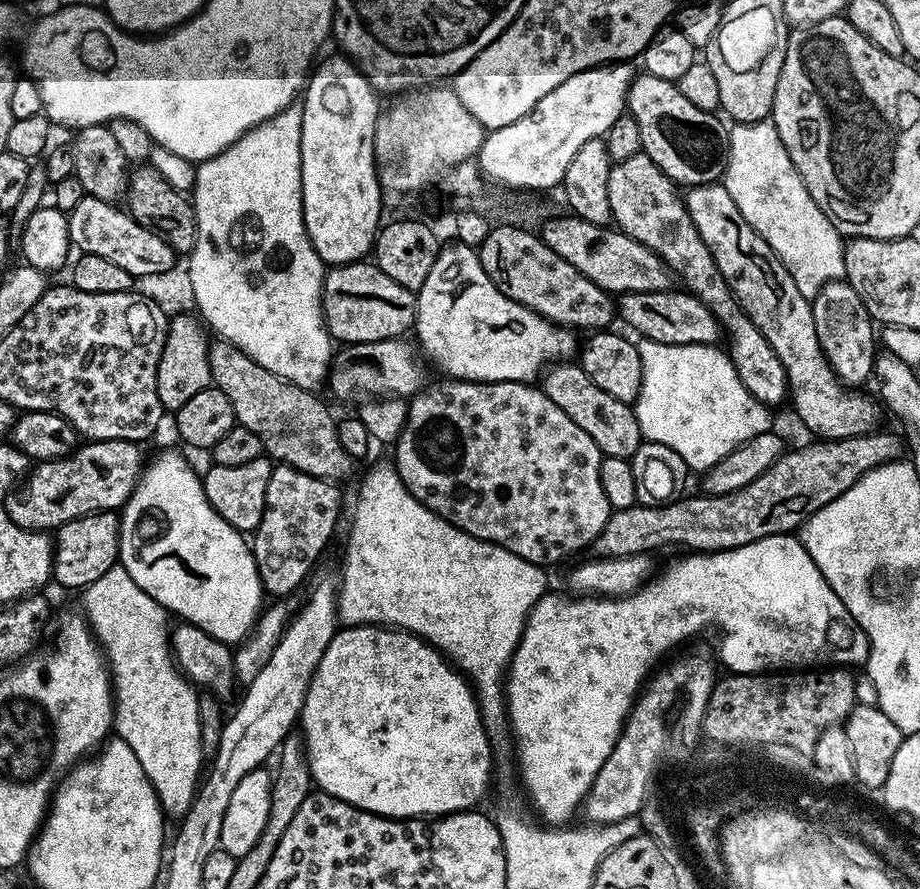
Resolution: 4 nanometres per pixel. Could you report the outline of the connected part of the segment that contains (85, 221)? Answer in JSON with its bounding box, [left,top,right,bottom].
[67,195,178,270]

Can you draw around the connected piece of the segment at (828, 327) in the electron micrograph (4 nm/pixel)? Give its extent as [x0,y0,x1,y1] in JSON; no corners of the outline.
[810,278,878,386]

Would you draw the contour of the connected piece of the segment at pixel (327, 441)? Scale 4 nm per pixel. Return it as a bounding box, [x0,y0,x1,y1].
[208,341,354,480]

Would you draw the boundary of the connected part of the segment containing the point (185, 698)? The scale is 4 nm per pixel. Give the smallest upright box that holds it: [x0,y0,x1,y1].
[82,564,200,818]

